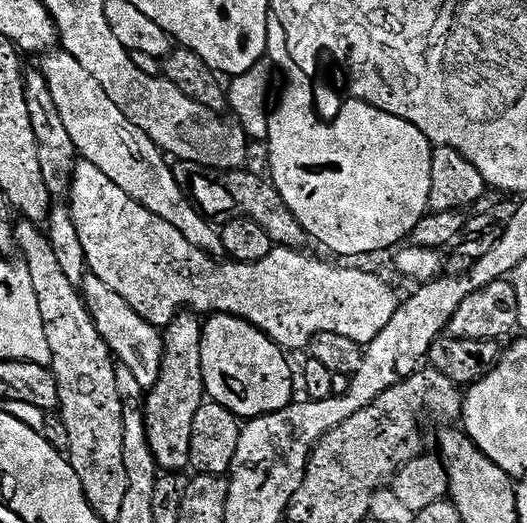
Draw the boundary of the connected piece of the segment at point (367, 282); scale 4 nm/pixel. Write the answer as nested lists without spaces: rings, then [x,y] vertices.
[[[83,159],[77,160],[72,176],[70,190],[70,208],[74,227],[78,227],[78,239],[82,239],[82,251],[86,251],[89,270],[102,279],[102,283],[114,287],[142,319],[157,327],[171,326],[172,320],[181,311],[191,310],[197,315],[229,313],[248,321],[261,329],[274,344],[285,351],[291,349],[307,350],[313,338],[320,333],[337,333],[354,339],[359,345],[367,347],[375,339],[378,331],[394,319],[394,311],[400,306],[401,298],[387,285],[383,276],[364,274],[351,270],[343,263],[331,265],[328,261],[319,261],[311,257],[311,252],[299,249],[274,247],[266,259],[257,261],[225,260],[225,265],[213,254],[204,253],[178,231],[170,227],[166,219],[146,211],[142,203],[130,199],[122,187],[117,187],[94,163]]]

